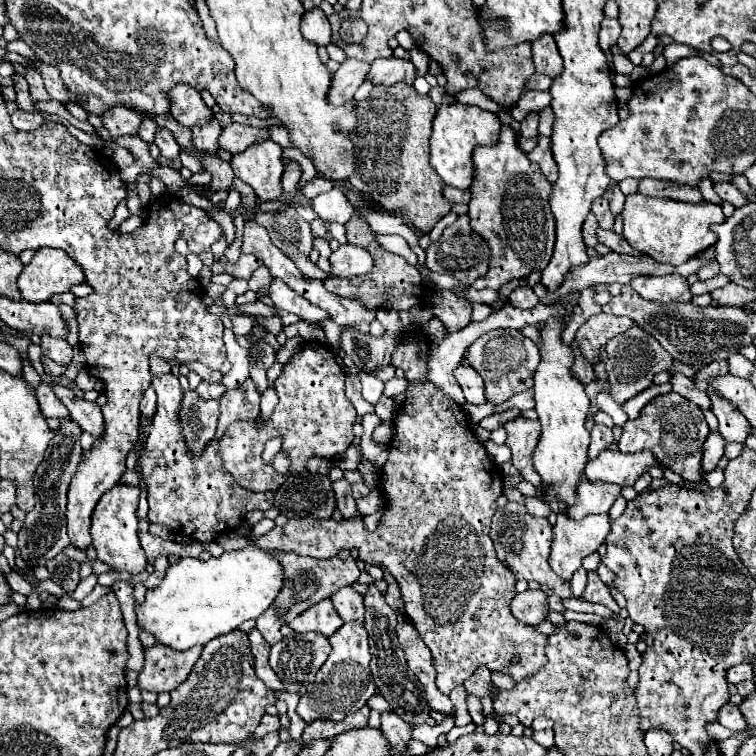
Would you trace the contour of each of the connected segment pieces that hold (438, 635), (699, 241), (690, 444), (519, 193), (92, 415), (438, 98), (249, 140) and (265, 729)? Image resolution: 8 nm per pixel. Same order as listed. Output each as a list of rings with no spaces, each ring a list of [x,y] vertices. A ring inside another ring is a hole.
[[[406,331],[402,341],[392,353],[392,365],[404,371],[408,381],[406,403],[400,407],[394,419],[394,439],[388,447],[388,461],[380,471],[380,489],[388,503],[386,513],[382,515],[382,525],[374,533],[364,531],[362,517],[352,521],[308,521],[308,519],[290,519],[284,527],[274,527],[270,533],[260,537],[256,545],[260,549],[286,549],[298,555],[310,555],[316,559],[334,557],[340,549],[358,549],[360,561],[386,569],[398,583],[406,615],[412,621],[414,629],[426,643],[432,653],[436,669],[436,687],[450,695],[454,687],[464,685],[464,681],[476,673],[478,667],[486,665],[490,671],[510,675],[514,681],[522,681],[538,673],[540,667],[548,663],[546,647],[548,635],[538,633],[536,627],[520,623],[510,613],[510,601],[516,595],[510,569],[496,557],[492,539],[490,539],[490,519],[498,509],[496,499],[502,495],[504,477],[498,467],[490,461],[484,445],[474,437],[472,427],[462,411],[462,407],[448,397],[438,385],[426,379],[428,375],[428,357],[430,357],[430,339],[422,333]],[[518,655],[520,663],[512,663],[512,657]]]
[[[642,193],[628,195],[620,215],[624,221],[626,241],[634,249],[654,257],[656,261],[670,263],[670,265],[682,265],[692,255],[712,247],[716,243],[716,233],[710,231],[710,225],[724,221],[720,205],[714,205],[708,201],[684,203],[668,197],[646,197]]]
[[[666,393],[652,399],[636,421],[624,423],[624,433],[618,441],[618,449],[624,453],[638,453],[648,449],[664,469],[674,471],[684,479],[686,485],[696,487],[702,483],[702,445],[708,433],[708,423],[696,403],[680,397],[678,393]]]
[[[502,123],[498,143],[476,147],[472,153],[474,181],[470,185],[472,199],[468,203],[470,227],[490,247],[488,273],[472,283],[474,289],[500,289],[510,279],[520,279],[532,271],[542,271],[554,251],[556,221],[550,211],[548,197],[552,183],[540,173],[540,167],[528,159],[518,147],[516,133]]]
[[[58,383],[52,385],[52,391],[68,407],[70,417],[82,427],[82,431],[88,431],[94,437],[102,433],[104,419],[102,419],[102,413],[100,413],[98,403],[86,403],[84,399],[76,397],[68,387],[62,387]]]
[[[432,87],[430,89],[430,93],[428,93],[430,97],[432,97],[432,101],[436,103],[436,105],[440,105],[440,103],[454,103],[456,99],[450,95],[450,93],[446,93],[446,89],[444,87]]]
[[[230,123],[226,127],[222,127],[222,133],[218,137],[218,145],[220,149],[228,151],[230,155],[242,153],[248,145],[268,139],[268,129],[254,129],[248,125],[240,125],[240,123]]]
[[[264,713],[262,721],[256,729],[256,737],[262,737],[264,733],[270,733],[270,731],[278,731],[280,729],[280,721],[278,721],[278,715],[268,715]]]

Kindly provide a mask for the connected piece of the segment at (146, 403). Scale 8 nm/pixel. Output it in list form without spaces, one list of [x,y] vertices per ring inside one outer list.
[[[152,387],[146,389],[144,399],[142,399],[142,403],[140,403],[140,411],[142,411],[144,417],[152,417],[152,415],[154,415],[154,411],[156,411],[156,393],[154,393]]]

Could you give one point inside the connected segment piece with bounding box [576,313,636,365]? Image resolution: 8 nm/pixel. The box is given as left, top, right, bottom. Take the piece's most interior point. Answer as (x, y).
(599, 329)

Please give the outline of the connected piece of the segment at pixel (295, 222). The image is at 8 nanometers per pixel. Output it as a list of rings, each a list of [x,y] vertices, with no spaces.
[[[284,207],[274,213],[258,213],[254,219],[258,225],[268,229],[268,235],[276,247],[280,247],[306,277],[312,279],[328,279],[318,265],[308,261],[308,253],[312,251],[312,231],[310,223],[306,223],[294,207]]]

